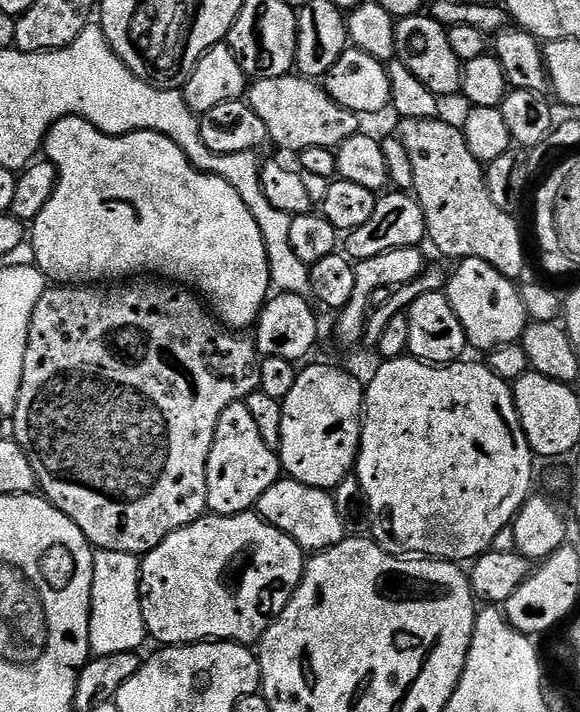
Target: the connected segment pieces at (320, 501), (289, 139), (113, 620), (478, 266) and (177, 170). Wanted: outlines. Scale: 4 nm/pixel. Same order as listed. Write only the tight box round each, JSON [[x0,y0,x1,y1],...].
[[258,478,346,554],[246,74,361,154],[90,551,149,656],[446,256,530,354],[30,116,272,330]]

